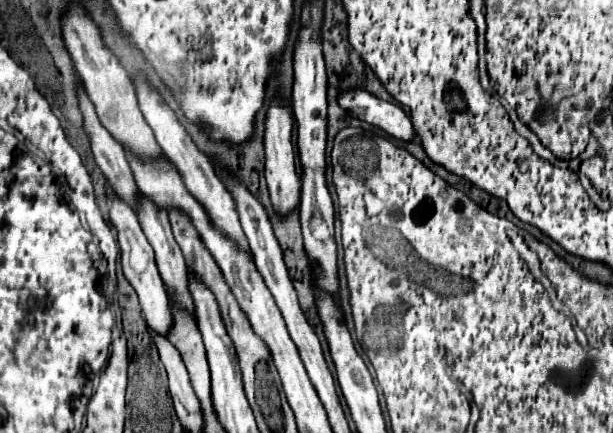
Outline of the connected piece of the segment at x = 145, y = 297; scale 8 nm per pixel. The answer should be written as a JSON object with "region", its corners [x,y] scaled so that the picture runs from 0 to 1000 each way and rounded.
{"region":[[[173,420],[173,467],[176,467],[176,499],[179,499],[179,517],[189,527],[192,536],[192,564],[196,564],[196,587],[199,587],[199,624],[206,647],[215,656],[215,665],[222,670],[225,688],[228,688],[228,707],[232,721],[238,730],[241,753],[248,753],[248,762],[254,762],[258,771],[271,776],[281,739],[274,725],[274,693],[271,693],[271,674],[264,665],[264,642],[258,633],[254,605],[251,605],[251,577],[241,564],[241,554],[235,550],[235,536],[228,531],[228,517],[222,513],[222,494],[209,480],[209,471],[183,439],[179,420]]]}

